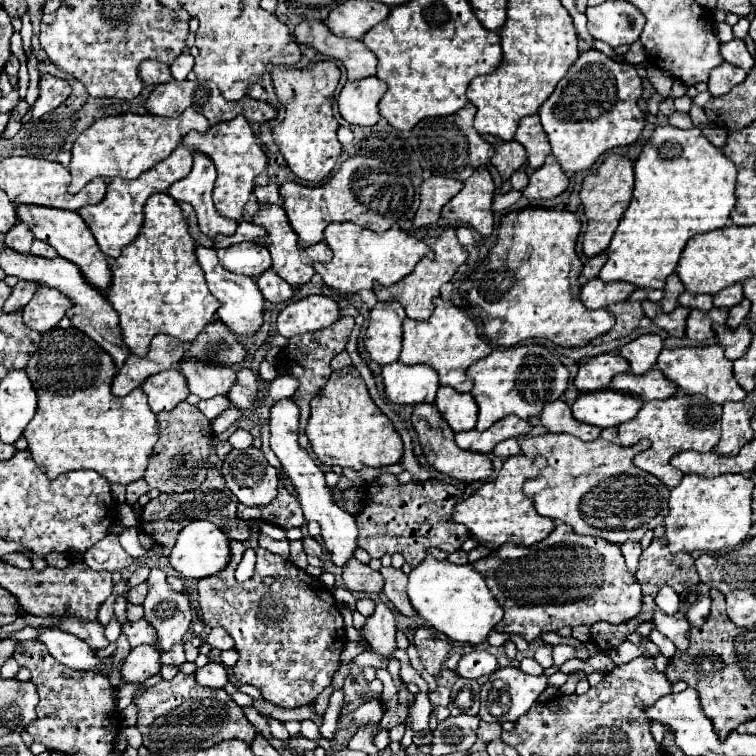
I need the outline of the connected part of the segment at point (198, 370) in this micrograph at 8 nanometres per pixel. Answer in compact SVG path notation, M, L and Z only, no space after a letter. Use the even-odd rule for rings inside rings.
M200 360L180 362L180 372L186 376L190 392L200 396L202 400L228 396L232 384L236 382L236 372L232 368L202 364Z

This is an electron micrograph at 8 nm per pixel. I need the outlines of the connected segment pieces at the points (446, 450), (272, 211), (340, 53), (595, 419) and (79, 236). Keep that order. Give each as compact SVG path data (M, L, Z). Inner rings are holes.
M418 404L414 406L412 412L412 424L414 430L418 432L420 444L424 448L426 460L430 466L434 466L438 472L444 472L448 476L454 476L462 482L474 482L474 480L486 480L492 476L492 460L488 454L482 452L472 452L472 450L462 450L454 442L454 432L452 428L442 420L438 408L434 404Z
M260 204L262 208L254 214L252 222L254 224L260 224L262 228L266 228L268 232L268 240L266 240L266 248L270 250L272 254L272 270L284 278L290 286L302 286L306 282L310 282L310 278L314 276L314 268L312 264L314 262L330 262L332 260L332 250L328 248L326 242L320 242L316 246L310 246L310 248L298 248L296 246L296 232L292 230L288 218L286 218L286 212L282 206L278 204Z
M304 20L296 26L294 36L300 44L312 46L324 56L340 60L346 66L348 82L370 78L376 74L376 56L356 38L334 36L328 26L320 20Z
M598 390L584 392L572 406L572 414L576 420L584 424L592 424L598 428L618 426L622 422L632 420L642 408L642 400L614 390Z
M16 206L16 210L18 210L18 218L32 228L38 240L44 240L46 244L50 244L60 258L72 260L80 268L80 272L84 272L84 278L88 278L88 282L94 288L100 288L100 292L104 294L108 292L108 284L112 282L108 258L100 252L90 228L84 224L84 220L76 212L56 210L56 208L36 208L36 206Z

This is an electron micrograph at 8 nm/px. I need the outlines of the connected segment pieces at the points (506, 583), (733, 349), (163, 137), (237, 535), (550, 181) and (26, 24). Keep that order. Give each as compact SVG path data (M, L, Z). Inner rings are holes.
M558 524L540 546L518 546L516 554L492 552L472 566L484 576L490 592L504 608L504 618L496 630L520 634L528 642L548 630L558 632L564 626L574 628L578 624L592 626L600 620L622 624L642 612L640 582L628 572L620 548L608 540L578 536L568 524ZM564 574L570 586L558 580Z
M742 322L734 330L730 330L728 326L720 326L720 332L716 334L716 338L726 348L726 358L728 360L738 360L750 348L752 332L748 328L748 322Z
M188 108L178 118L162 118L152 114L120 114L100 118L90 128L86 128L72 146L72 160L68 166L72 182L68 186L68 192L80 192L94 178L138 178L142 172L164 160L180 144L184 134L188 134L190 130L208 132L208 128L208 120L194 108Z
M210 466L208 468L208 478L202 484L202 492L186 492L186 494L160 494L156 500L150 500L142 508L140 516L140 530L144 530L150 538L154 538L158 544L172 548L176 544L176 536L184 526L188 526L192 520L208 520L216 524L220 530L224 530L230 538L234 540L246 540L250 536L250 530L246 528L244 522L236 518L236 506L238 500L232 496L228 490L222 474Z
M550 154L542 168L530 174L530 184L522 190L522 194L530 200L548 200L560 196L568 188L568 178L562 172L558 160Z
M24 14L22 18L22 30L20 30L20 36L22 36L22 46L24 46L24 54L26 54L26 60L30 56L30 38L32 38L32 22L30 22L30 14Z

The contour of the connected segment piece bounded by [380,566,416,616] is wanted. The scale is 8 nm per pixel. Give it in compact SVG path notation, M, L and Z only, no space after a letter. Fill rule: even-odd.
M392 566L390 568L382 568L380 574L384 576L384 594L386 598L392 602L392 606L404 614L404 616L416 616L412 612L412 604L408 604L408 594L406 594L406 574L402 570L394 570Z

